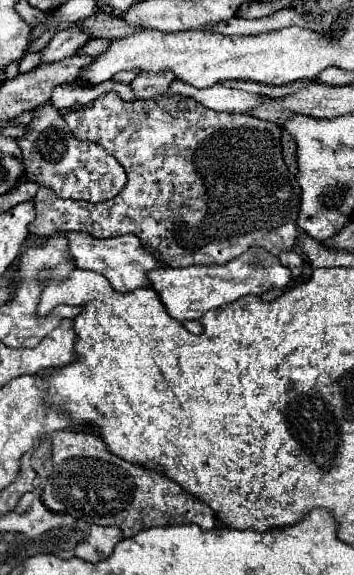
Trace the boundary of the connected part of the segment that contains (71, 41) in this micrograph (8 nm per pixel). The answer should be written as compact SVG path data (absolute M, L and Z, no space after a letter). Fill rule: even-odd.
M68 27L68 29L60 29L56 31L54 39L46 45L46 49L42 49L42 63L54 63L66 57L76 55L88 41L92 39L92 35L88 31L82 31L80 27Z

